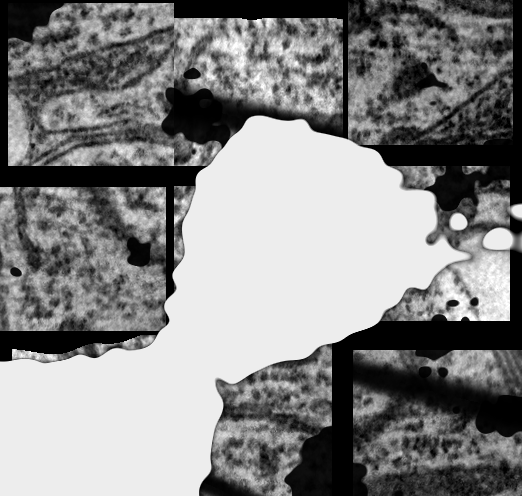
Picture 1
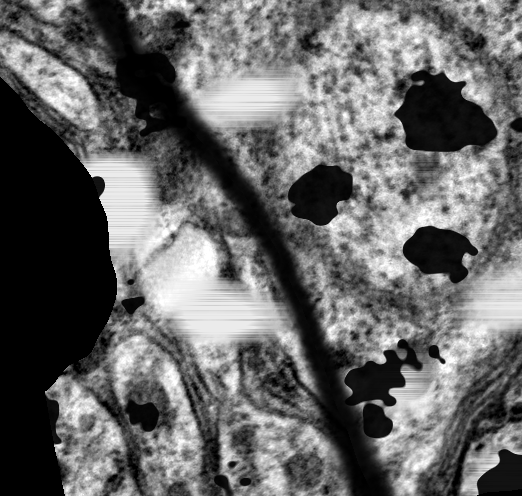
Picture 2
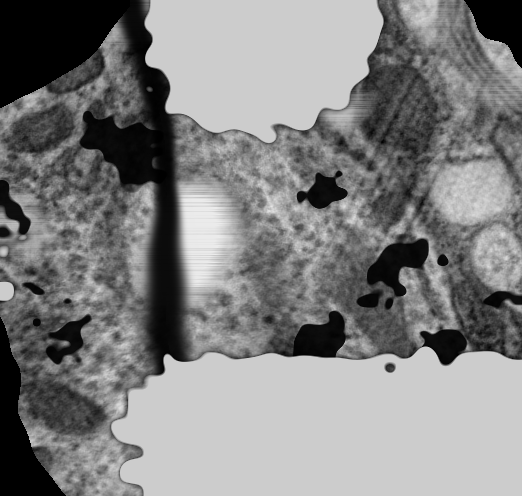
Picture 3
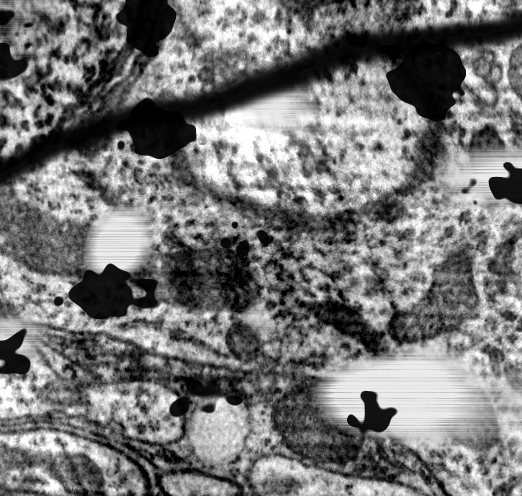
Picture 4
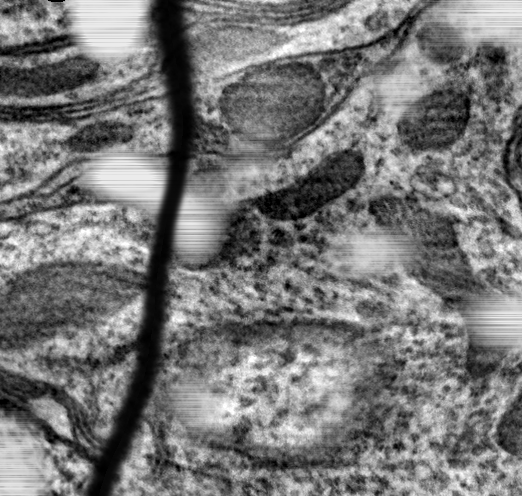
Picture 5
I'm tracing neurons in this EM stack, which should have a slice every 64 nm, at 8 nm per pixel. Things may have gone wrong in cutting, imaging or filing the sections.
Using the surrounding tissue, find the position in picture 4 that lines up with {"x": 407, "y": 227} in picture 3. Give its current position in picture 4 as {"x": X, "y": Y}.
{"x": 220, "y": 352}

